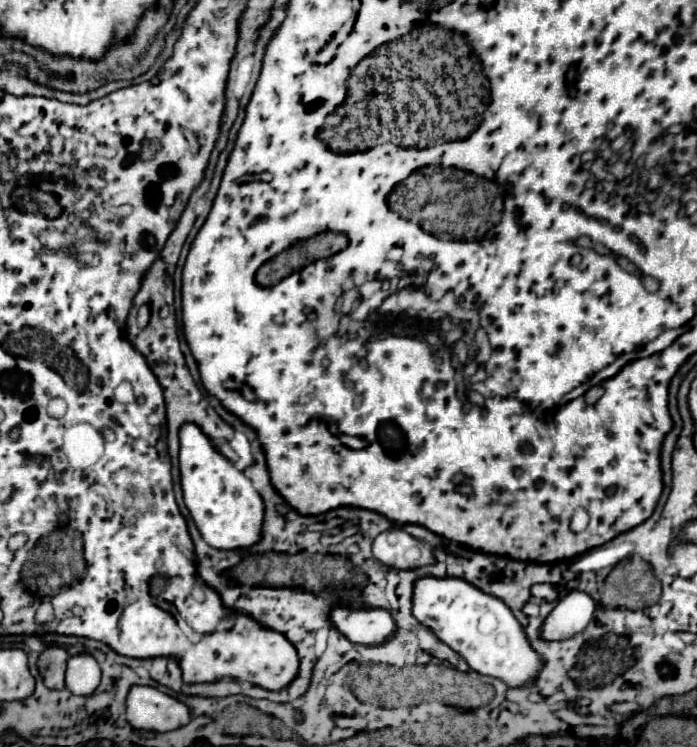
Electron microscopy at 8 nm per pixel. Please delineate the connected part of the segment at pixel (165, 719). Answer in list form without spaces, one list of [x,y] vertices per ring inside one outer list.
[[[134,685],[126,697],[126,719],[140,731],[174,731],[190,721],[186,705],[154,687]]]

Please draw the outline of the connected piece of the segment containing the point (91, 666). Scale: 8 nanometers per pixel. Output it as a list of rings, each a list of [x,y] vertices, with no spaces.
[[[76,655],[68,659],[66,687],[74,695],[92,695],[98,687],[98,663],[92,655]]]

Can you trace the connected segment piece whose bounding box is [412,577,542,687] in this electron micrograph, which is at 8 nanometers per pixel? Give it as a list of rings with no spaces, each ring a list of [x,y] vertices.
[[[426,577],[414,585],[414,617],[430,627],[434,635],[454,649],[472,671],[496,677],[510,687],[532,685],[542,669],[540,655],[532,649],[526,631],[512,611],[496,597],[482,593],[464,579]]]

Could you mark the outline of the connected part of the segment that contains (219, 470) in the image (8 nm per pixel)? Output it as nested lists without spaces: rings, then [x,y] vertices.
[[[184,423],[180,427],[180,477],[184,503],[208,545],[216,549],[238,549],[250,547],[260,539],[264,519],[264,503],[260,493],[194,423]]]

